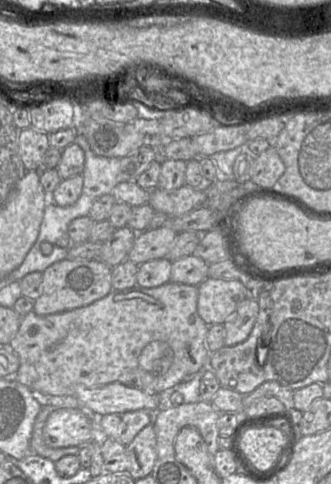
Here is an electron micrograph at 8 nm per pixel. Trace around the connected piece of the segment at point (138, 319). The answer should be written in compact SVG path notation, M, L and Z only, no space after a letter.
M169 281L153 288L144 288L139 285L134 285L133 287L125 289L112 289L105 297L87 306L55 314L40 316L32 310L22 316L17 334L9 343L9 346L16 352L20 361L19 369L14 375L14 379L28 387L31 391L36 390L43 394L53 396L74 395L74 387L76 385L97 387L113 382L120 382L150 394L165 396L179 383L195 375L199 370L204 369L208 365L208 359L211 353L206 347L206 335L209 326L198 314L197 302L197 286Z

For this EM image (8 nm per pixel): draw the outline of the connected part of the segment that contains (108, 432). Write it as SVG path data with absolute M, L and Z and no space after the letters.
M145 409L101 416L101 435L127 446L135 436L153 421L153 413Z

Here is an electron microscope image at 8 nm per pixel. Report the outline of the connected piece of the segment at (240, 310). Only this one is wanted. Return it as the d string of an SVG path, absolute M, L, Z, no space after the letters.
M245 298L239 303L233 315L224 323L226 346L245 341L256 322L259 313L257 300Z

